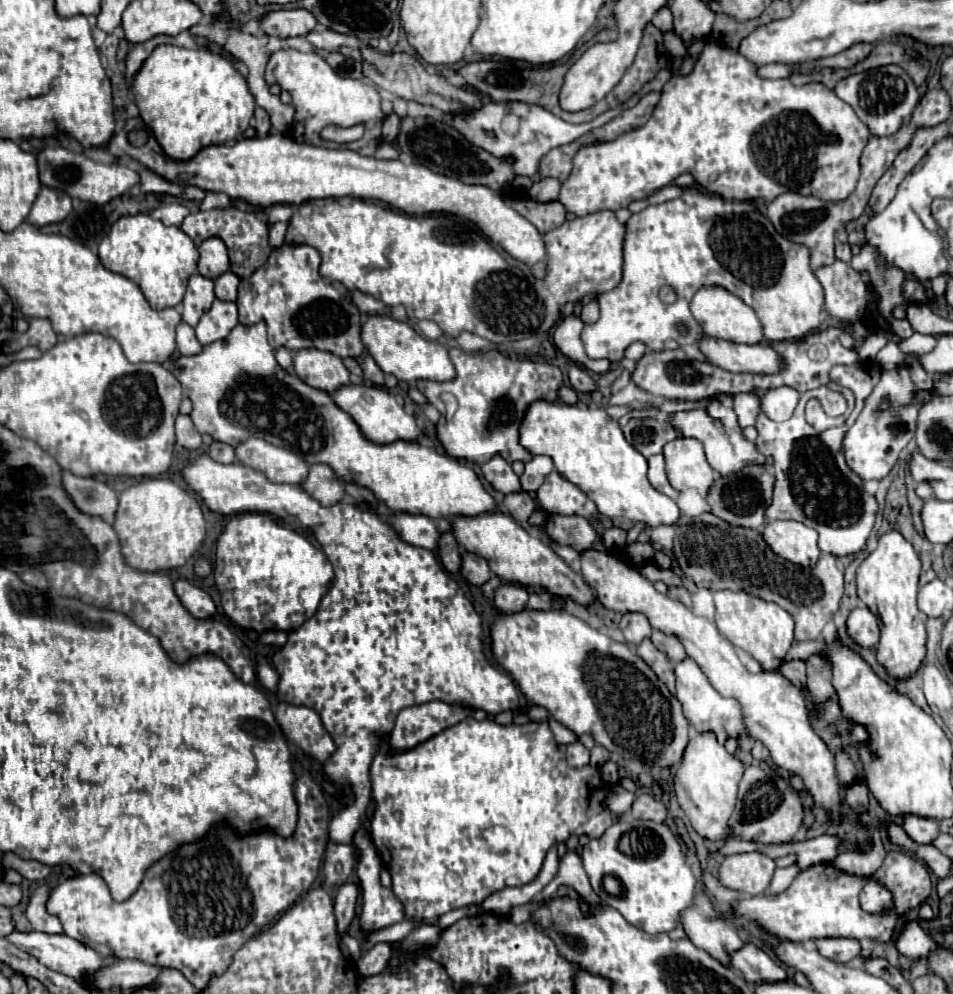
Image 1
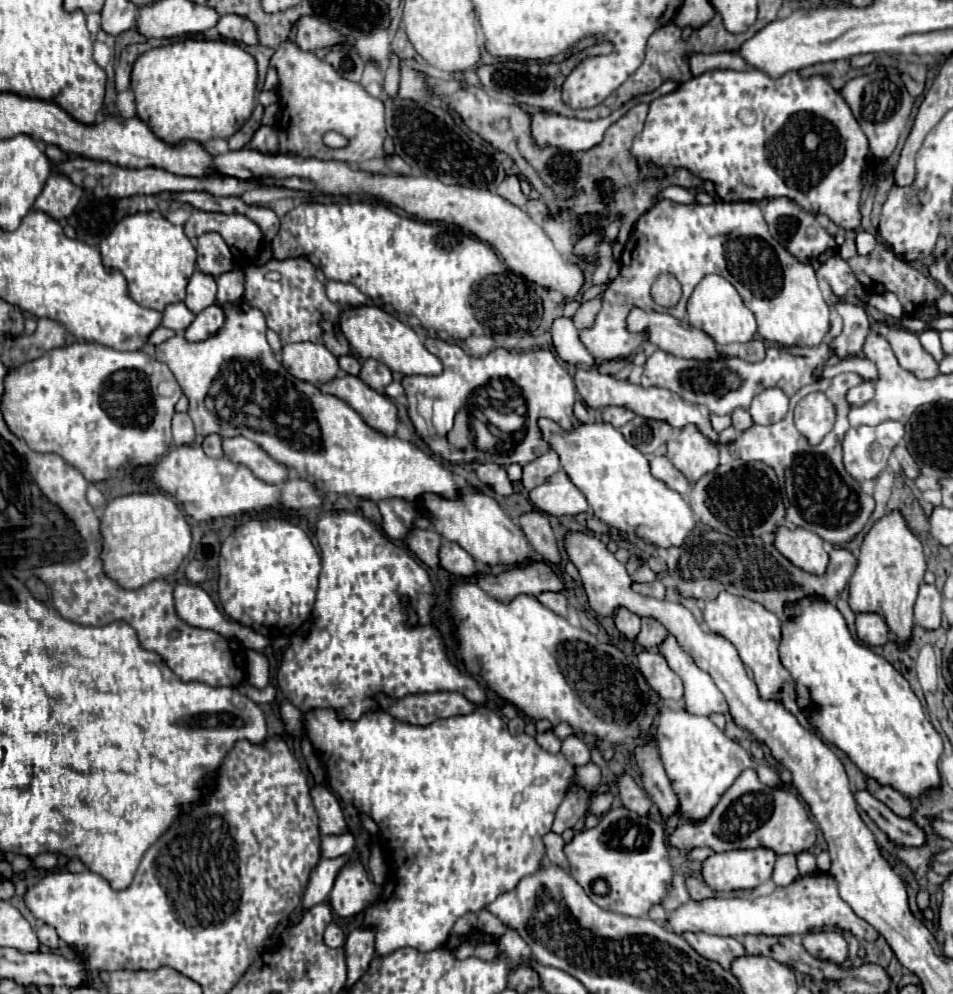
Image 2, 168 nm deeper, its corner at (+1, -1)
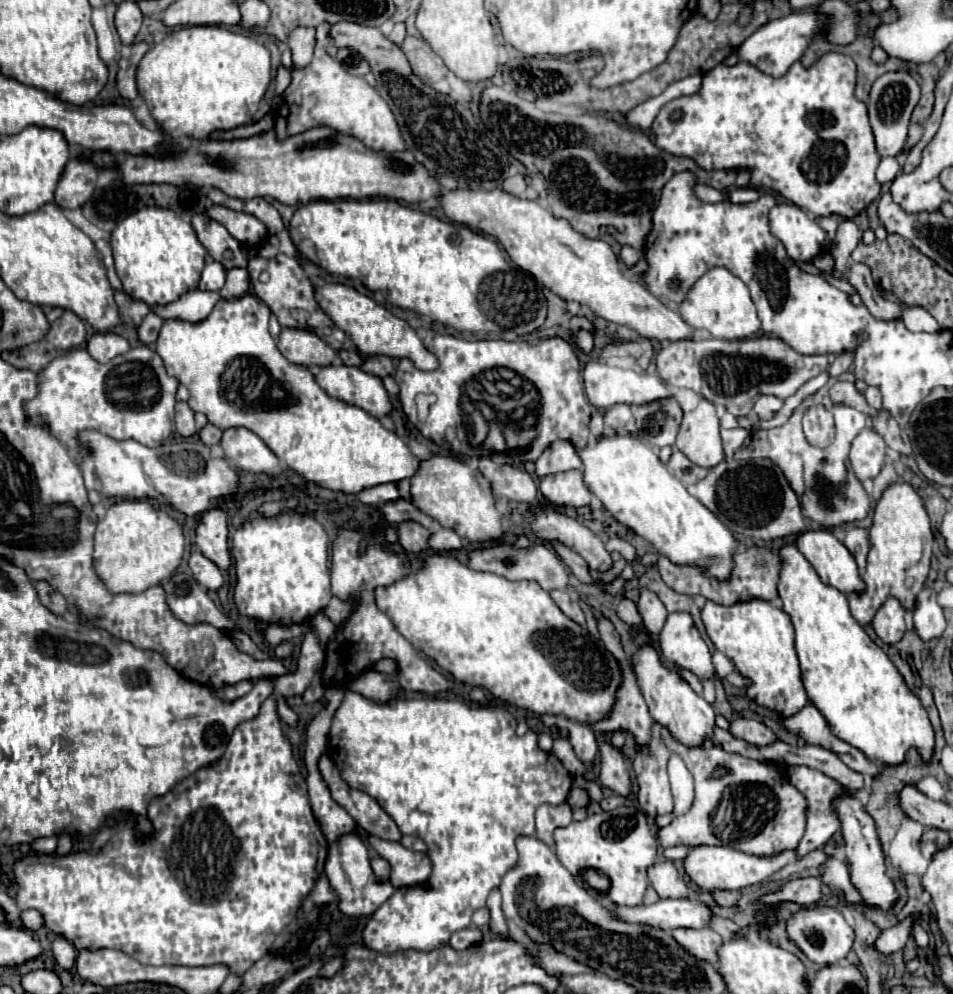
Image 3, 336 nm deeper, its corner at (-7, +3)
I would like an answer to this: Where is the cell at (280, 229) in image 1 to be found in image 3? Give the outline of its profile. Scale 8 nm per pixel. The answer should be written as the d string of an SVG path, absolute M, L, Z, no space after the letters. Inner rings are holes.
M230 269L226 273L226 285L220 289L222 299L234 299L246 295L250 289L250 277L246 269Z

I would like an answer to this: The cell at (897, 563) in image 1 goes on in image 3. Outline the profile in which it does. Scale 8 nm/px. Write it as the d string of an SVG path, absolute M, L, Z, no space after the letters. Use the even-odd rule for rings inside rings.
M908 483L890 485L874 509L874 523L870 527L870 553L868 567L862 577L866 589L848 597L850 611L860 625L868 625L878 607L888 599L896 597L906 611L914 611L916 595L924 587L930 571L932 557L932 529L922 499Z

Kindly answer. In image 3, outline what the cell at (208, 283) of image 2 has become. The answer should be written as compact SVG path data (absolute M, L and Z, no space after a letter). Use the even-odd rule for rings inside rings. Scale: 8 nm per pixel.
M208 261L204 271L202 271L202 279L200 279L198 289L202 289L202 291L220 291L224 287L224 281L226 281L224 267L220 263Z

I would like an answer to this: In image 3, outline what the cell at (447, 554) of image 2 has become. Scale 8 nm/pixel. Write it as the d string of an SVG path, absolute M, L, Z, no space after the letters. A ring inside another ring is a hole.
M438 529L430 537L430 547L438 553L454 551L454 549L462 549L462 539L450 529Z

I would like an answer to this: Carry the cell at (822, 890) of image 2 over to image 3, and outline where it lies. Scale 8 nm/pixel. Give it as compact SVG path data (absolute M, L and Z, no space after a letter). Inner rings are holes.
M660 899L654 905L616 907L616 911L628 923L650 923L652 927L662 927L668 931L676 927L702 929L708 927L714 917L714 911L708 905L688 899Z

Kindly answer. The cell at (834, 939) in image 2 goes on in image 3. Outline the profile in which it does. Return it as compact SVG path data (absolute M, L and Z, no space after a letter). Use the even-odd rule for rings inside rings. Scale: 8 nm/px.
M814 907L814 909L800 911L788 921L788 935L792 941L800 945L800 949L806 953L810 961L820 965L834 965L842 961L850 953L854 943L852 927L846 923L844 915L832 907Z

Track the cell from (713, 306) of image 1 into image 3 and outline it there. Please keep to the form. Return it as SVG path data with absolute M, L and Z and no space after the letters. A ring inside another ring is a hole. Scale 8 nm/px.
M724 267L710 269L694 283L684 303L680 305L680 315L694 329L704 329L716 339L728 339L728 341L746 339L746 337L754 337L760 331L760 319L750 299L748 287L742 283L742 279L738 279Z

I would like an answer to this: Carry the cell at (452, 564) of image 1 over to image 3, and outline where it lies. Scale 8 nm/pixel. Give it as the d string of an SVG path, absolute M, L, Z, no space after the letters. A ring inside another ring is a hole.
M402 523L398 525L398 533L400 533L398 541L408 553L422 553L424 549L428 549L428 541L432 535L420 523Z

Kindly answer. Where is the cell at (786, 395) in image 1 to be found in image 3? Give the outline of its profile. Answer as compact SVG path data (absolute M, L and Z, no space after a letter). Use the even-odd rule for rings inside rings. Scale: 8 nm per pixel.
M760 395L758 401L754 403L754 411L762 421L768 421L776 415L776 411L782 409L782 405L784 405L784 401L774 395Z

